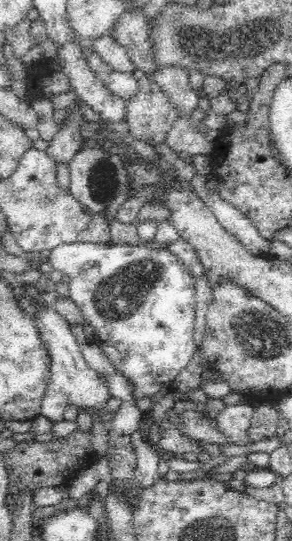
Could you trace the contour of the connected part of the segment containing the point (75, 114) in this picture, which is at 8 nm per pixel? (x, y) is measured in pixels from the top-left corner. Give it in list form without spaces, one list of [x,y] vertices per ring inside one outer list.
[[[77,94],[72,102],[72,108],[66,114],[64,124],[59,127],[56,137],[46,150],[47,154],[57,163],[63,162],[68,165],[74,158],[74,154],[85,144],[80,133],[82,124],[87,120],[84,116],[84,108],[86,108],[85,101]]]

